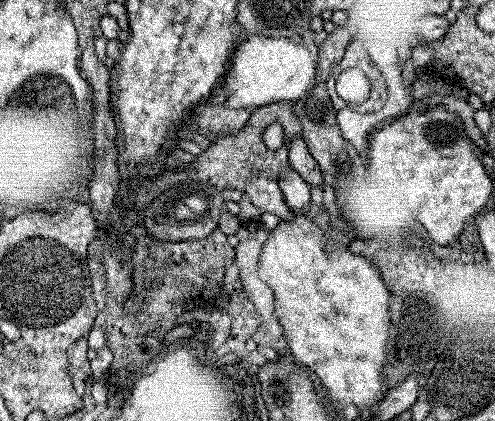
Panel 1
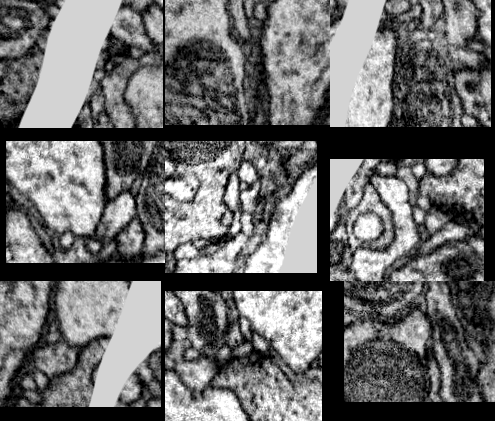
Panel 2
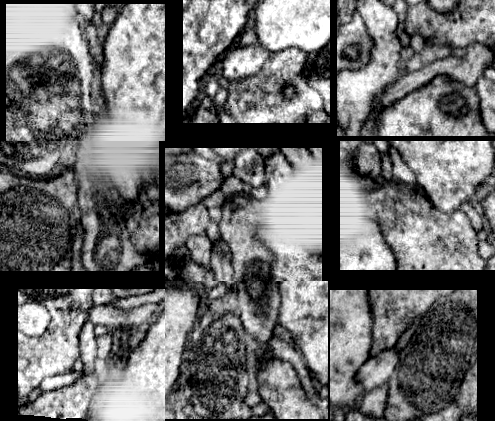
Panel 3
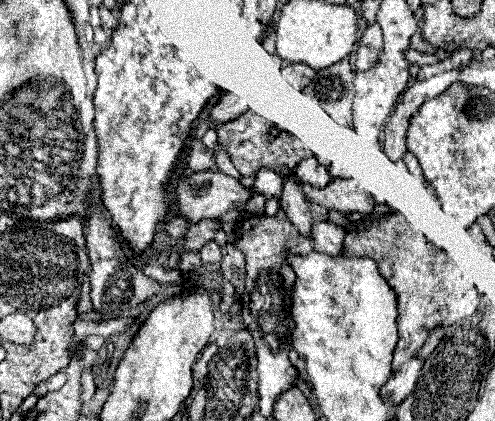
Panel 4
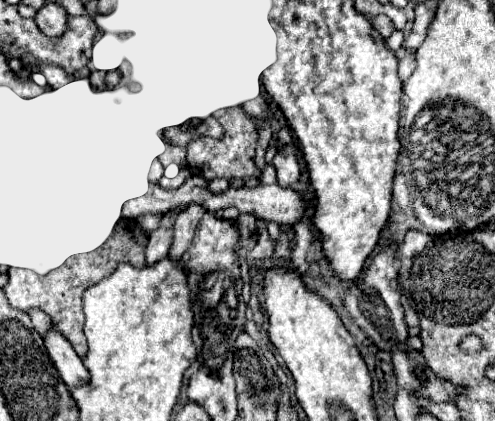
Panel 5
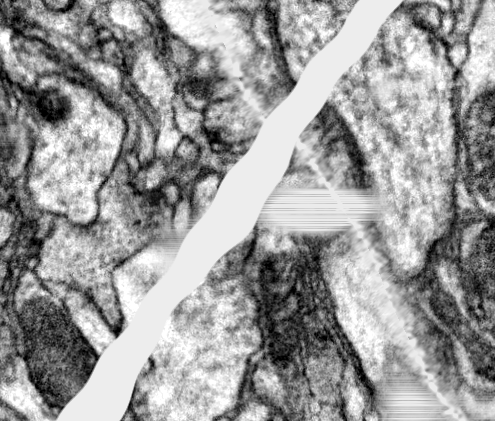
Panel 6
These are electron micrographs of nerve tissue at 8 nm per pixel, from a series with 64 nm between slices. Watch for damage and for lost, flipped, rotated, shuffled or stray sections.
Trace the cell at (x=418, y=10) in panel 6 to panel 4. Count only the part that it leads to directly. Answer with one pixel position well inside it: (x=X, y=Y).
(x=109, y=22)

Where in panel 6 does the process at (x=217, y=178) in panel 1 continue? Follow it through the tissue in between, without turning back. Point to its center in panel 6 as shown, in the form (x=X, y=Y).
(x=233, y=121)

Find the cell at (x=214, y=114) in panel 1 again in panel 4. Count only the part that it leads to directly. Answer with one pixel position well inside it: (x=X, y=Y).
(x=234, y=103)

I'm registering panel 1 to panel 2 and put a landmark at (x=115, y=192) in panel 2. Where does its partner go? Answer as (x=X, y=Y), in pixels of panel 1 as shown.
(x=405, y=372)

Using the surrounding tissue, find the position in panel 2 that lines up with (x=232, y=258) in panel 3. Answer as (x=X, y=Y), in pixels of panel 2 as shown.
(x=114, y=113)

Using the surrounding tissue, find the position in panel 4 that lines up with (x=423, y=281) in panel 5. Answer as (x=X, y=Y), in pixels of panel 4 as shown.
(x=63, y=268)

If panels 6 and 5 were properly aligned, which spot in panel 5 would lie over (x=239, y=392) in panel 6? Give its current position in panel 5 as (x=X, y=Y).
(x=174, y=406)

